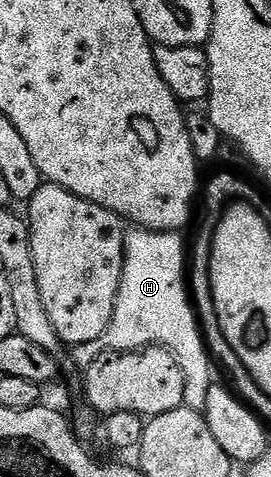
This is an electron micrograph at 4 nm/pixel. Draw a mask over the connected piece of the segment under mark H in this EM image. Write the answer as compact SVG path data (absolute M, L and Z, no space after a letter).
M136 226L126 231L123 274L111 322L98 340L76 345L72 352L78 369L84 370L106 352L124 354L143 348L165 348L183 370L184 407L201 412L207 394L215 386L214 365L187 287L187 244L181 238L181 232L150 232Z

